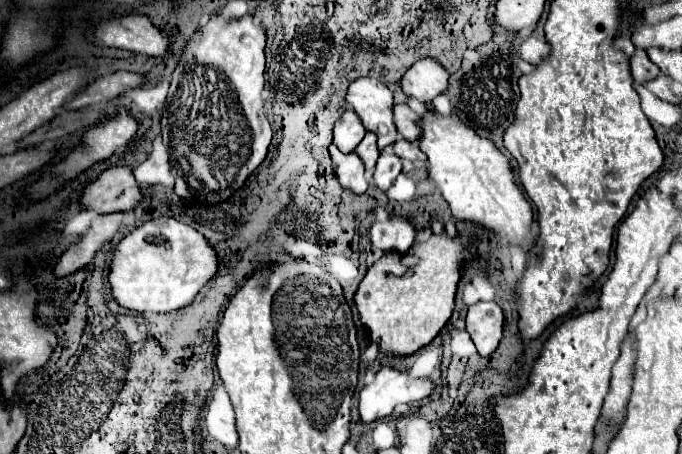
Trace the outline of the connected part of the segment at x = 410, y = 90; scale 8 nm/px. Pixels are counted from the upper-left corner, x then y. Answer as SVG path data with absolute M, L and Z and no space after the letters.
M431 56L421 58L419 62L415 62L403 76L401 84L403 84L403 92L421 100L421 102L429 102L433 100L437 94L447 90L447 80L449 80L449 72L443 68L443 64Z

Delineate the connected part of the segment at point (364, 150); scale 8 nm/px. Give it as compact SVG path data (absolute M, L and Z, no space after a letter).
M367 132L367 134L365 134L365 138L359 142L359 146L355 148L355 154L363 160L365 168L367 168L367 170L371 170L371 168L375 166L377 158L379 158L377 136L375 136L375 134L371 134L371 132Z

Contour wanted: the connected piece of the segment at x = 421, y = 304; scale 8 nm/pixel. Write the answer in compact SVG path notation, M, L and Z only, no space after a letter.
M433 234L425 244L413 246L405 256L389 252L367 270L353 300L371 342L377 342L381 354L415 354L441 332L451 318L459 268L467 256L469 252L465 252L461 240L453 242L447 234Z

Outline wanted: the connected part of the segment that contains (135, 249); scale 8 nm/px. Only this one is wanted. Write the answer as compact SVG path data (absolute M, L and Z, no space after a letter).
M161 216L145 222L115 246L109 282L115 300L129 310L175 312L189 306L217 270L219 254L201 232L175 218Z

